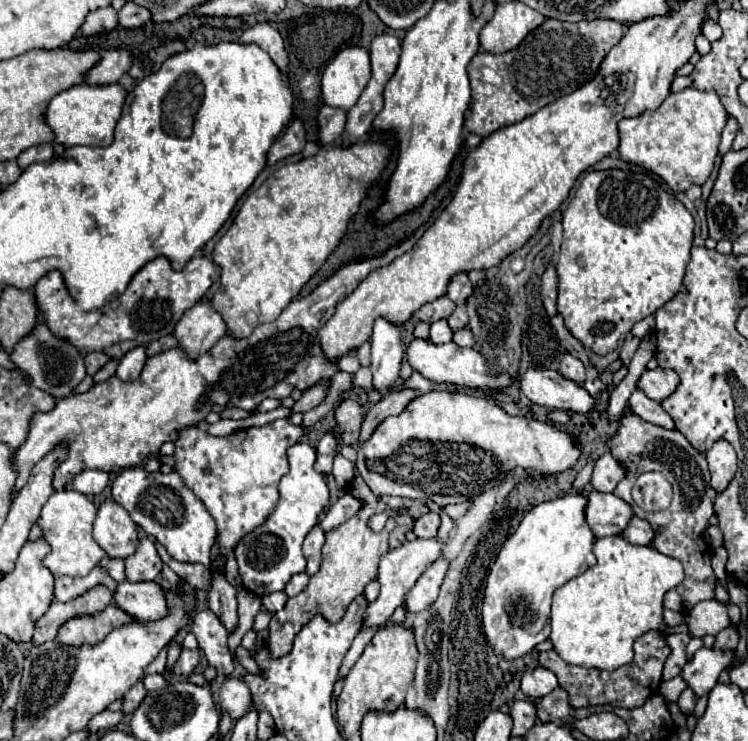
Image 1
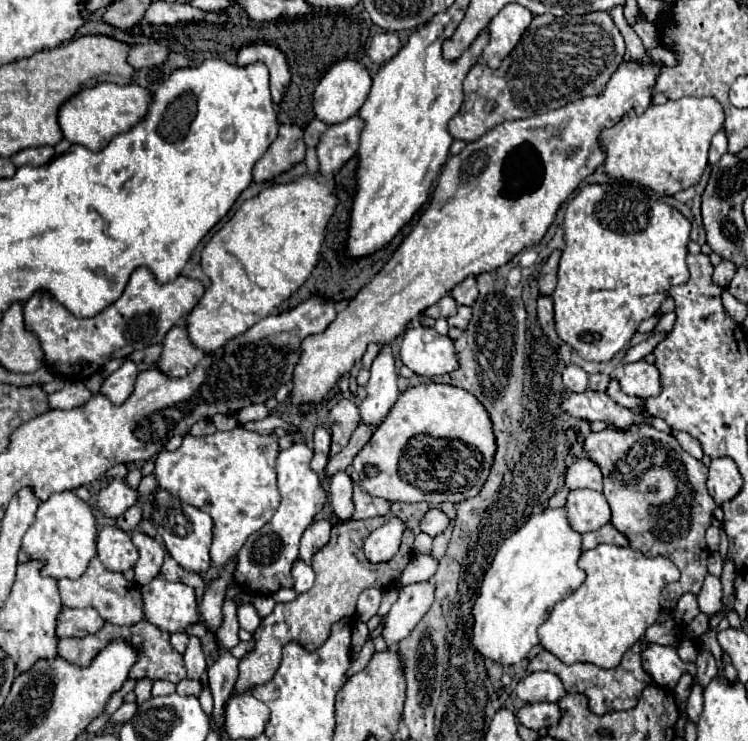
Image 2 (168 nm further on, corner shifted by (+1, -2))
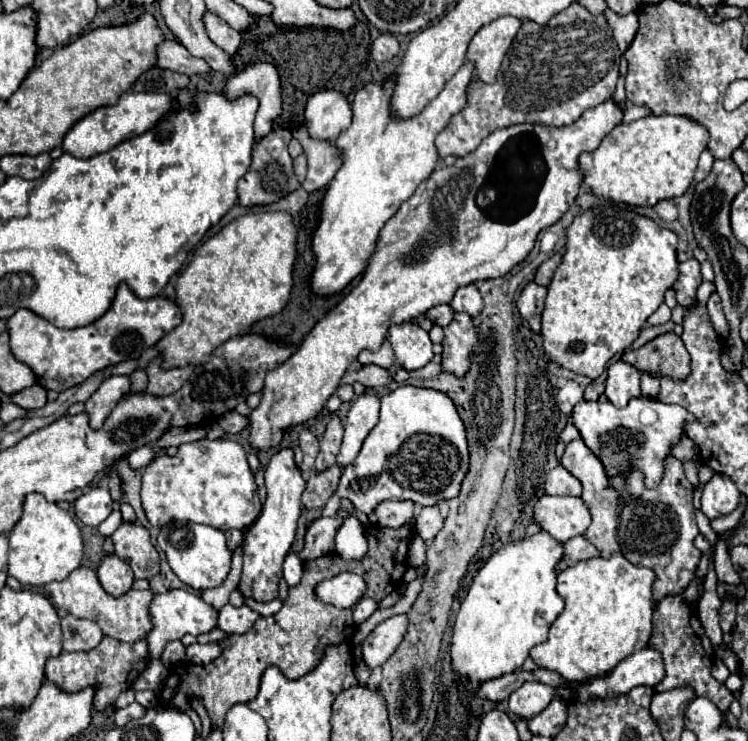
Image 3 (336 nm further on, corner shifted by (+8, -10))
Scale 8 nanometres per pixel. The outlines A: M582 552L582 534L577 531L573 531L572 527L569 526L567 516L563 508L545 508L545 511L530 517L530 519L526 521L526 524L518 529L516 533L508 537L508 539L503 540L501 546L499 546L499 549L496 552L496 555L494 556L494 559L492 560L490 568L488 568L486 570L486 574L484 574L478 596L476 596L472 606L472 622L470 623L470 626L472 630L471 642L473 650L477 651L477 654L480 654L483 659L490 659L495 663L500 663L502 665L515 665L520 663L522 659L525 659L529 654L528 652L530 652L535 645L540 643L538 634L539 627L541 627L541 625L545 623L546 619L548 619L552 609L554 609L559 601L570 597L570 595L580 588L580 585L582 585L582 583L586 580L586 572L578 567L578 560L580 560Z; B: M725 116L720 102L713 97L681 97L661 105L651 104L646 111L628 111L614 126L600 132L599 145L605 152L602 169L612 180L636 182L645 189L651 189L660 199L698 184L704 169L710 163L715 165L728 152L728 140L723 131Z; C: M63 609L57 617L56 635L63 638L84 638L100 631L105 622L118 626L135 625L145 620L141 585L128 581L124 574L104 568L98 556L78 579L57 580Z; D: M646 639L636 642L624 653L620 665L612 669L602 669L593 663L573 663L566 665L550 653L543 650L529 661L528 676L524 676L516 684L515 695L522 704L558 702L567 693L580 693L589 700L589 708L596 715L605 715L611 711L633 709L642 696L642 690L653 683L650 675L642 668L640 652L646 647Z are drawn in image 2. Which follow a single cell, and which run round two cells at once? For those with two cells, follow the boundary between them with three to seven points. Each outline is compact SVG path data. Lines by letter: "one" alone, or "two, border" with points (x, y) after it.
A: one
B: two, border (722, 130), (719, 130), (709, 142), (707, 152), (708, 163)
C: two, border (63, 607), (82, 608), (91, 606), (105, 621)
D: two, border (529, 673), (539, 670), (552, 672), (567, 692)

